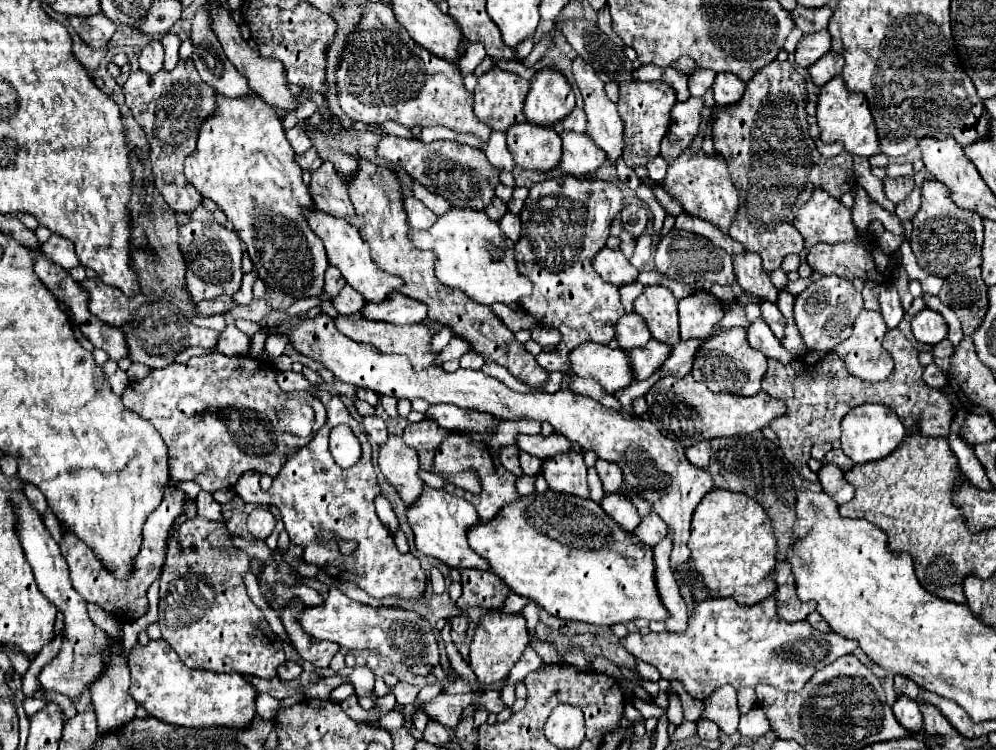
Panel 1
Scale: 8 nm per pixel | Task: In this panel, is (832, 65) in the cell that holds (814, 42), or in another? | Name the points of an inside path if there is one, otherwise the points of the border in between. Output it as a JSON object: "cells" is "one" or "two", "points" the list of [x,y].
{"cells":"two","points":[[806,71],[811,65],[813,65],[813,63],[815,63],[815,61],[822,59],[823,55],[826,55],[830,52]]}

